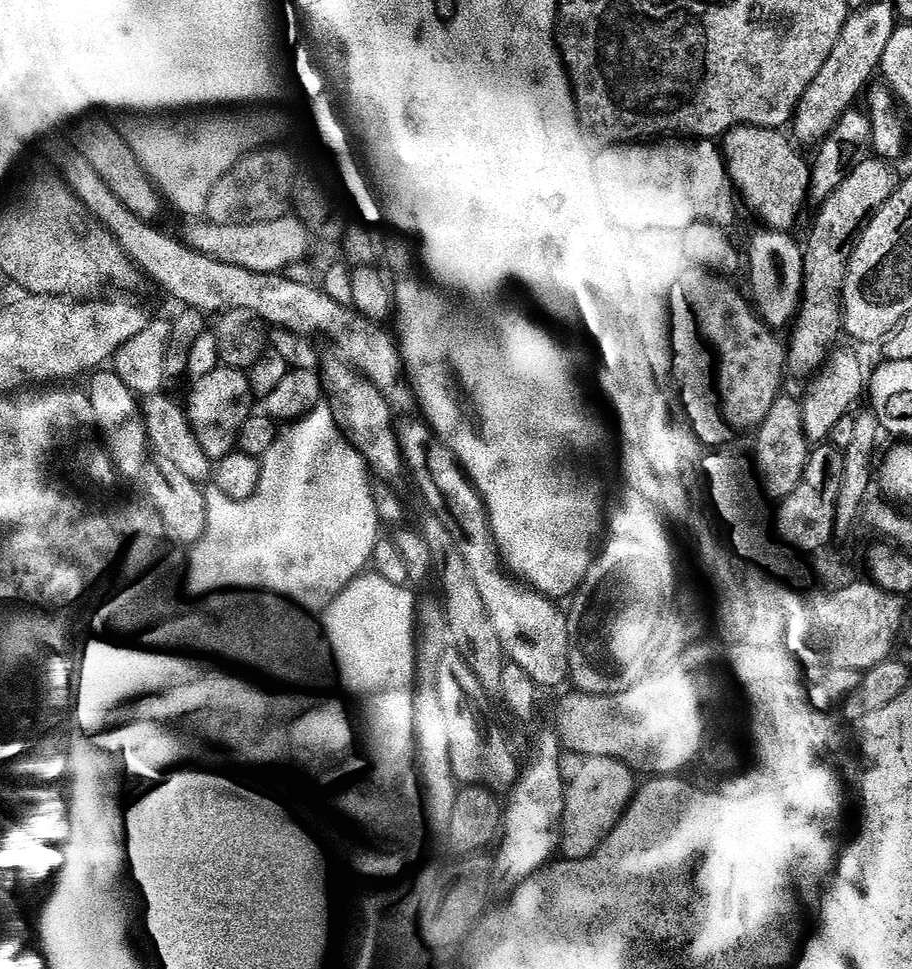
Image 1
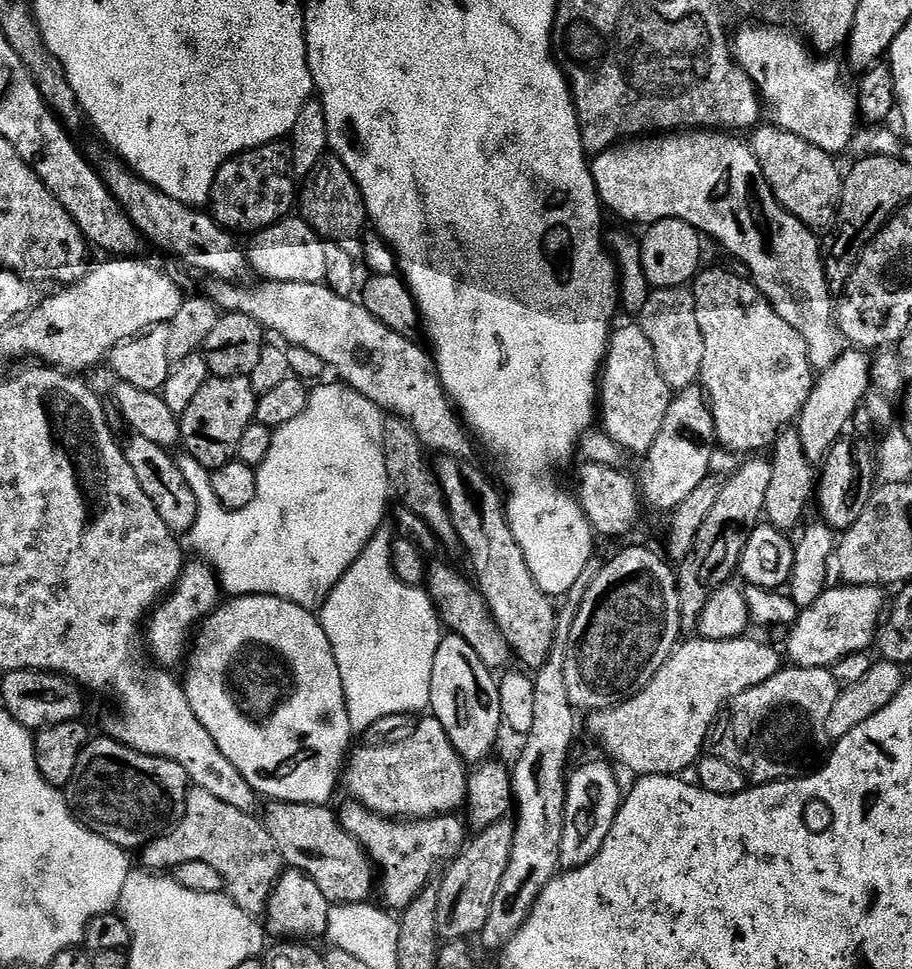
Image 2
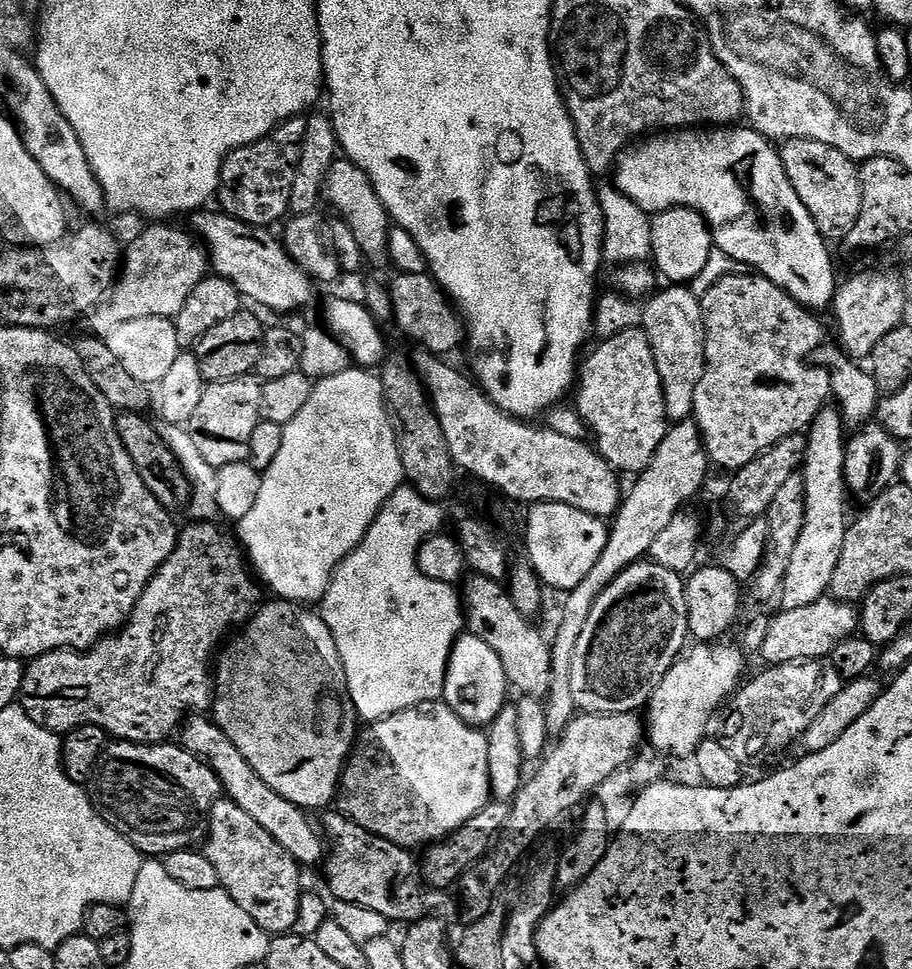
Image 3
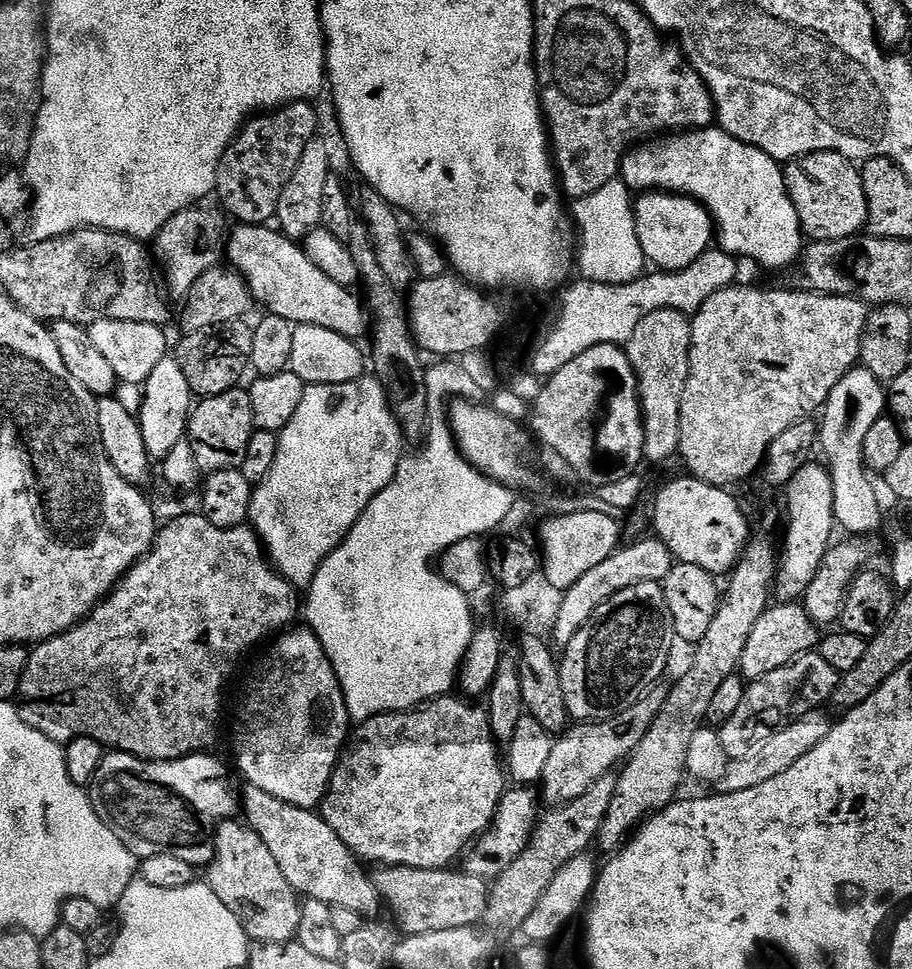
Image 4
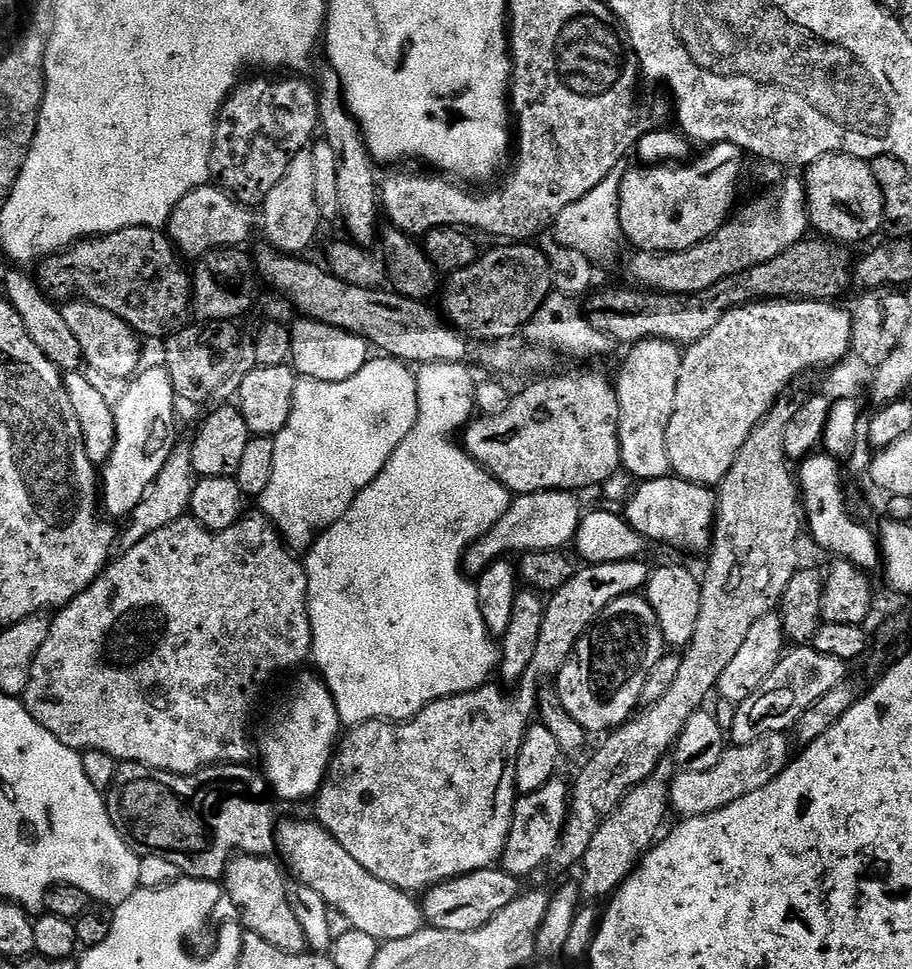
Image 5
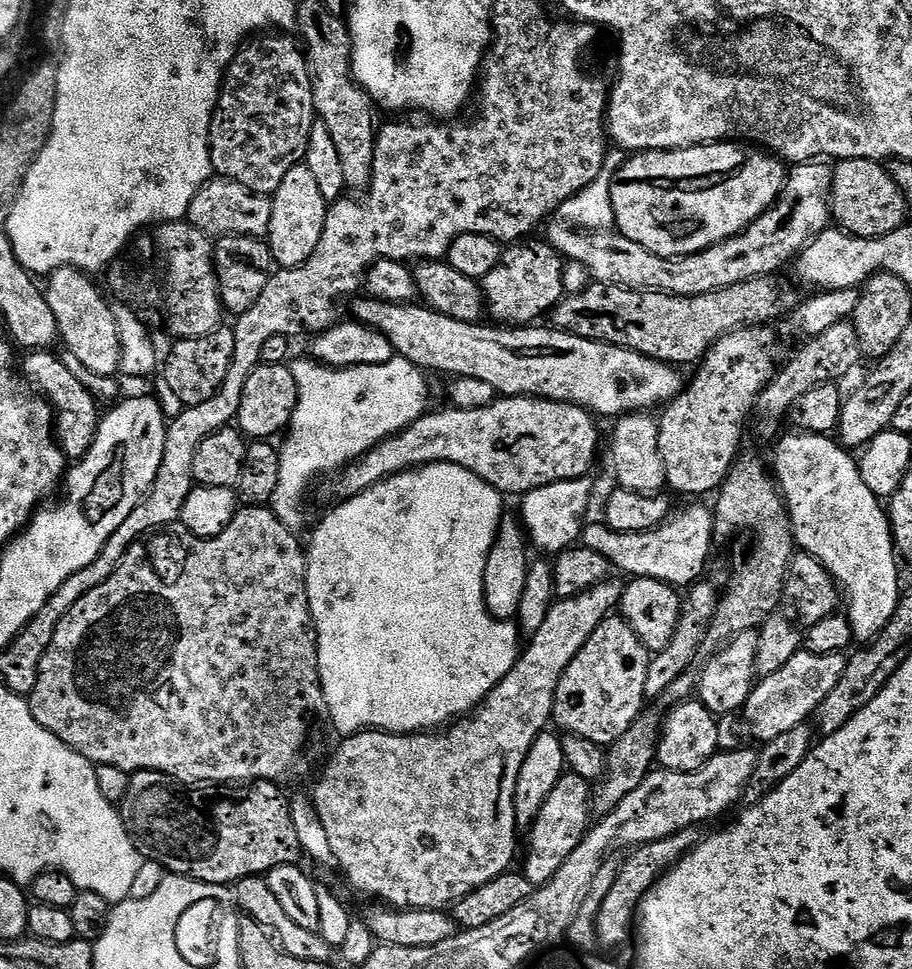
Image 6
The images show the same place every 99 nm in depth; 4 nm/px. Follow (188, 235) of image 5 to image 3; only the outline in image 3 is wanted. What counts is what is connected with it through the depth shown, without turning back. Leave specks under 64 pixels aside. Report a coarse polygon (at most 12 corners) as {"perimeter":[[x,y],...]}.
{"perimeter":[[164,222],[126,244],[95,313],[111,330],[172,320],[206,279],[186,233]]}

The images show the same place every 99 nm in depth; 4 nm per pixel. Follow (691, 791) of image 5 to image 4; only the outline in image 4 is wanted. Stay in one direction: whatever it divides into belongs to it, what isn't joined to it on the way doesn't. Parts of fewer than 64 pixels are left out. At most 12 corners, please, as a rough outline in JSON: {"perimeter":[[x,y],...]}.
{"perimeter":[[817,710],[731,761],[719,791],[754,790],[806,758],[834,720]]}

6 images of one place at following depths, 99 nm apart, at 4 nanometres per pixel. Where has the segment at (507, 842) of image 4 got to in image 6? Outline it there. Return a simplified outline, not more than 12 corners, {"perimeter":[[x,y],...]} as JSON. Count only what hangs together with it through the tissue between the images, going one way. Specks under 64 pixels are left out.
{"perimeter":[[569,770],[526,832],[522,871],[550,882],[594,816],[589,781]]}

